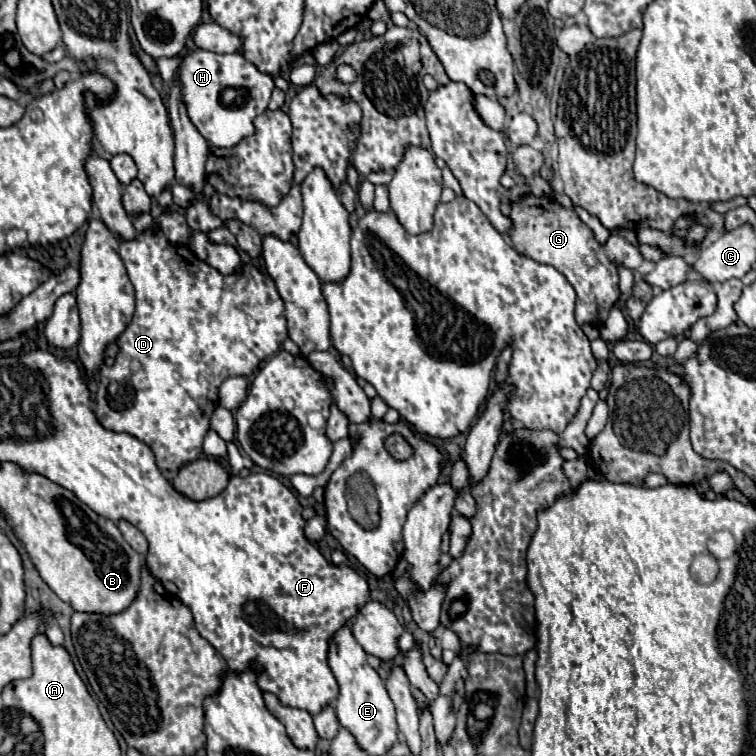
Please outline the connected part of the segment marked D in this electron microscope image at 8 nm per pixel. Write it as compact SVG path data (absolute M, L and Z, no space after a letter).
M158 225L138 233L132 241L118 239L118 243L120 257L136 291L136 309L132 323L116 339L118 353L114 365L100 367L94 413L106 429L130 433L150 445L156 455L156 465L162 471L178 471L202 455L202 439L216 407L212 397L218 395L220 383L230 375L250 377L288 337L284 301L272 277L258 267L242 263L240 273L222 275L198 259L186 245L170 243Z

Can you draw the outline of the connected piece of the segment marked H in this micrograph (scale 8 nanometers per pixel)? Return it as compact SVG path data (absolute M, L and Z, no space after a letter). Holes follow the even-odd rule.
M194 49L182 57L182 63L176 69L176 77L180 79L182 99L188 111L190 121L196 125L200 135L208 139L214 147L234 147L242 137L254 133L254 117L264 113L270 101L270 93L274 89L274 81L270 75L260 73L252 63L248 63L240 53L218 55L204 49ZM224 89L236 89L242 97L242 103L228 105L222 101Z

